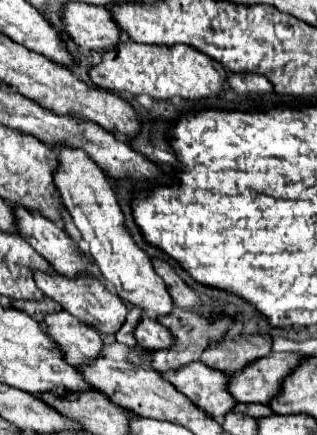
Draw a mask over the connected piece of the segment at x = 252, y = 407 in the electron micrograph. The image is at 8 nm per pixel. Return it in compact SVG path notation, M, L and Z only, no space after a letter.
M244 404L242 412L248 414L248 416L252 416L252 418L262 418L262 416L272 414L272 410L266 404Z

